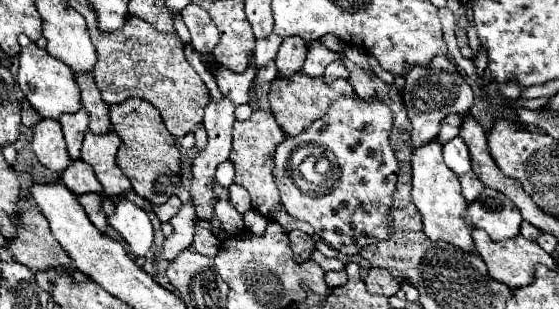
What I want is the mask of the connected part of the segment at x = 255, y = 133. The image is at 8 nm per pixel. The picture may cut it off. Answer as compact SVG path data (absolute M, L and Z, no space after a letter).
M253 111L253 115L247 121L237 121L233 125L233 151L229 155L229 159L235 165L235 183L243 185L249 191L255 211L259 211L271 221L277 221L287 233L299 229L307 235L313 235L313 227L289 215L279 201L279 191L273 181L273 153L281 141L285 141L285 133L281 131L281 127L269 111Z

